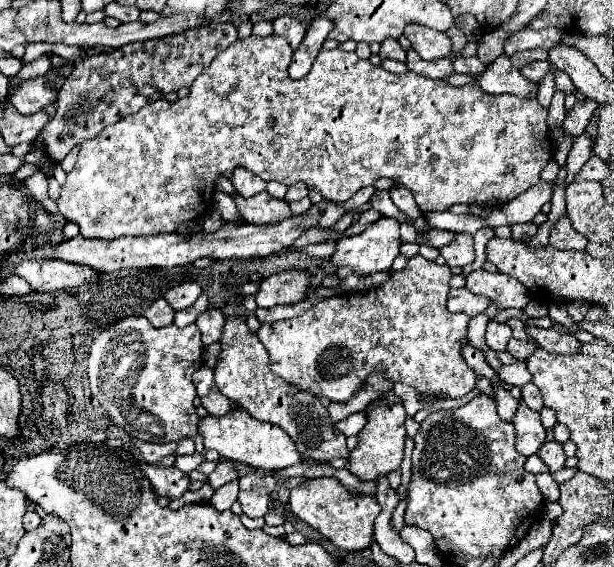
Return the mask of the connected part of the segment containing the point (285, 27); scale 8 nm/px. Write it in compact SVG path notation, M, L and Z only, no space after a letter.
M279 16L277 20L275 20L275 24L273 24L273 34L283 34L289 42L291 42L291 46L293 46L293 50L301 44L301 40L303 40L303 36L305 36L305 26L303 26L303 22L299 20L299 18L295 18L295 16Z

